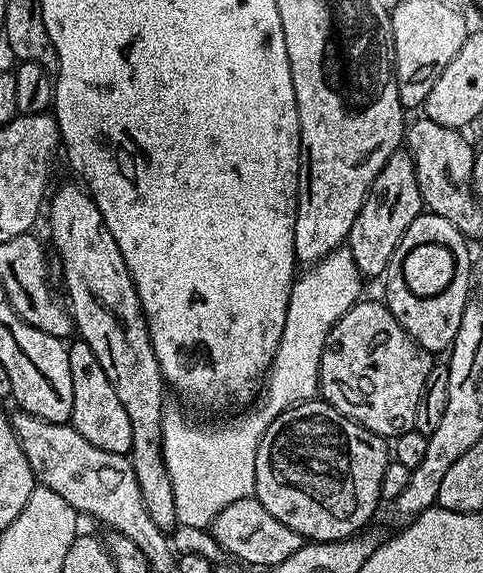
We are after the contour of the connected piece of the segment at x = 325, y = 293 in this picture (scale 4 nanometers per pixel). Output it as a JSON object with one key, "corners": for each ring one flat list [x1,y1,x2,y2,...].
{"corners":[[346,246,329,252,323,260,317,260,303,272,306,273,295,279,290,291,284,334,272,362,265,369,266,380,264,376,258,405,219,428,210,424,189,424,185,414,174,406,167,407,162,414,162,457,172,482,179,524,209,529,224,506,254,496,256,450,268,426,284,410,319,395,318,375,326,339,347,307,358,303,363,295,364,277]]}

